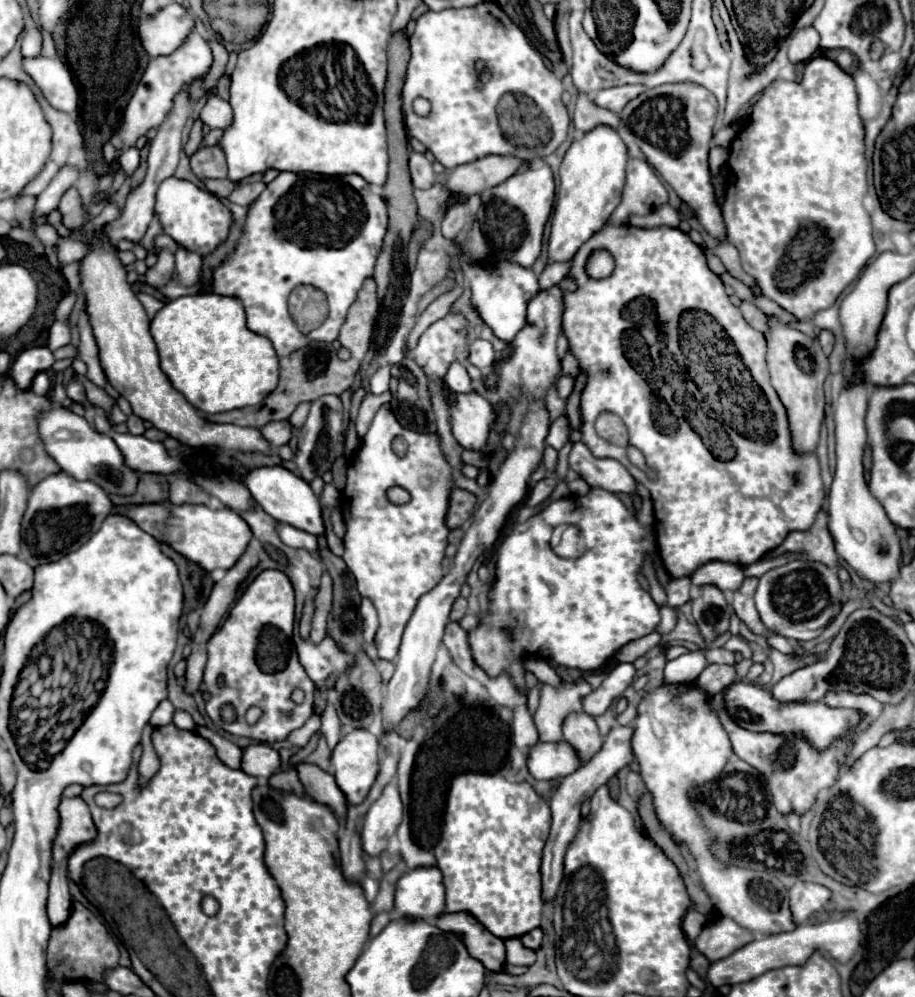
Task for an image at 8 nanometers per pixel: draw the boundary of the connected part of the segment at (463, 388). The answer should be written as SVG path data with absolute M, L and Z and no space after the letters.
M457 362L451 364L451 368L447 370L445 384L447 384L453 392L457 392L457 394L473 392L473 388L471 388L471 378L469 378L465 366L463 366L463 364L457 364Z

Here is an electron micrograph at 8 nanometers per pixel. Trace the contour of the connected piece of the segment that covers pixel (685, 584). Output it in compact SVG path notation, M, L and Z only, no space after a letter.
M669 576L667 584L663 586L665 594L667 594L667 604L673 608L683 606L689 600L689 586L691 586L691 582L687 576L683 576L683 578Z

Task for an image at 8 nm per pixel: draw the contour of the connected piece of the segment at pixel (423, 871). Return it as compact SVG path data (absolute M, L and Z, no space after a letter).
M437 866L415 868L397 882L395 906L407 918L435 918L445 910L443 874Z

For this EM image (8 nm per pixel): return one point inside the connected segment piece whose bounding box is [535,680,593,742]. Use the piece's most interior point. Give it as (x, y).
(556, 702)

